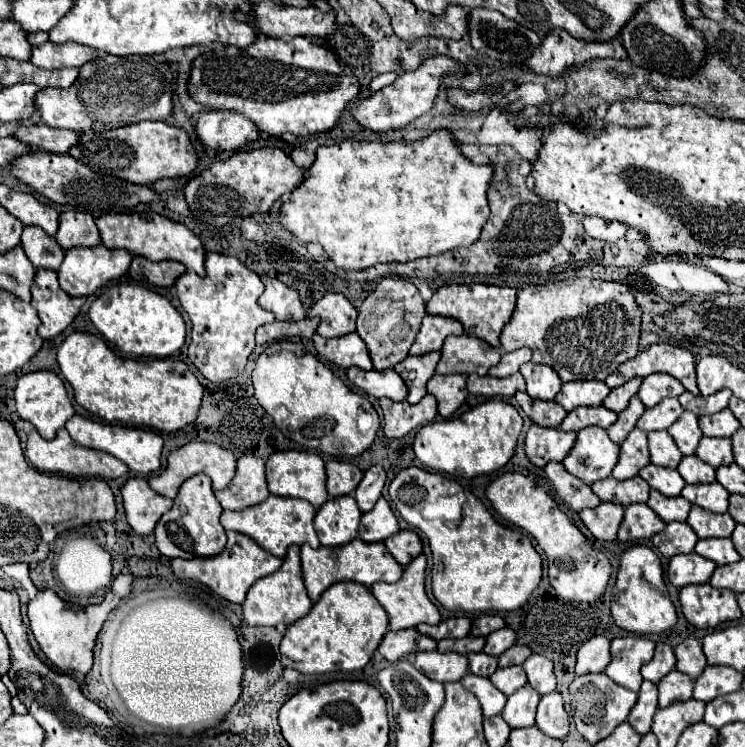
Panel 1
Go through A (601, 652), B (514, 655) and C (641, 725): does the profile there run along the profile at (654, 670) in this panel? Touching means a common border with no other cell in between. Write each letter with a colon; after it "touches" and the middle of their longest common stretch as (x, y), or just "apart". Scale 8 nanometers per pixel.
A: apart
B: apart
C: touches (650, 680)

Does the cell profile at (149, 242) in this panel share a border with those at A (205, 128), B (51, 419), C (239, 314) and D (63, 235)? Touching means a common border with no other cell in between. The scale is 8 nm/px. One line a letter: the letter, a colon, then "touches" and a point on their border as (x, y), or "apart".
A: apart
B: apart
C: touches (204, 268)
D: touches (98, 230)

